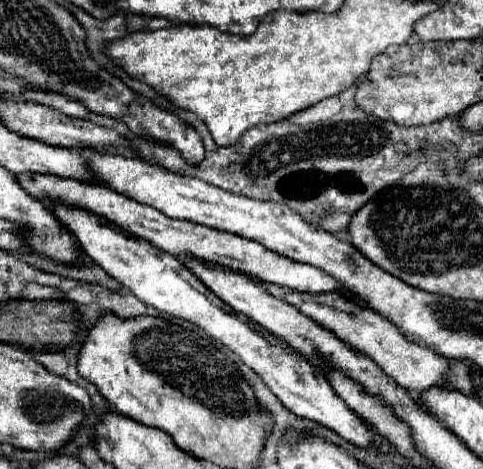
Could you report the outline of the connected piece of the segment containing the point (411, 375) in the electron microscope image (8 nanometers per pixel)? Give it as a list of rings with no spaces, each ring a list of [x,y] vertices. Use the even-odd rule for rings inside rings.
[[[260,283],[260,285],[264,285],[266,291],[272,291],[272,295],[276,295],[278,299],[286,299],[286,303],[294,305],[298,311],[314,319],[318,325],[336,333],[352,349],[358,349],[364,355],[368,355],[374,363],[380,363],[380,369],[396,383],[400,383],[400,387],[408,389],[412,395],[420,395],[430,387],[448,387],[446,375],[448,375],[450,361],[434,353],[432,349],[420,347],[404,339],[404,335],[400,335],[400,331],[388,319],[380,317],[376,311],[370,311],[368,307],[352,307],[352,303],[344,303],[340,295],[312,295],[312,293],[300,293],[288,287],[282,289],[282,287],[268,287],[266,283]]]

